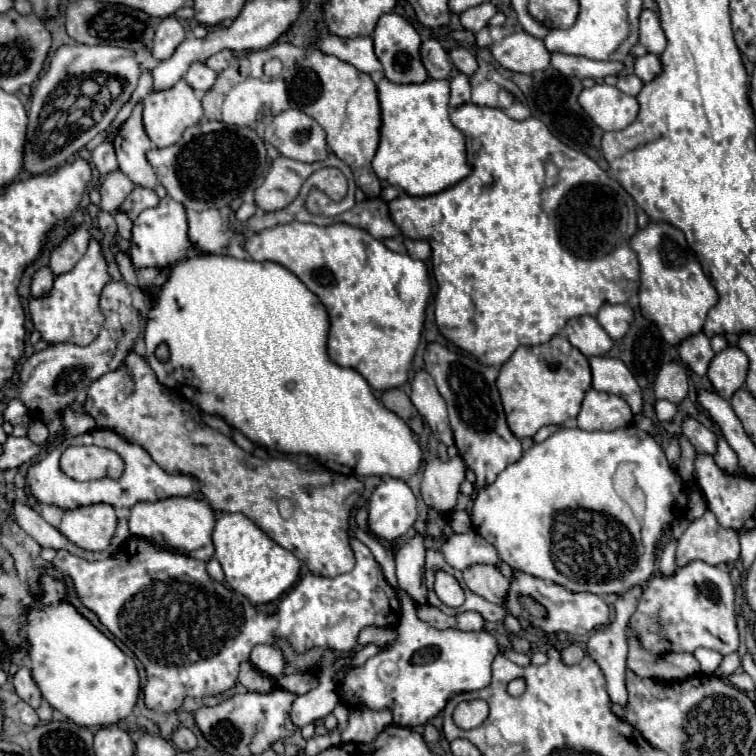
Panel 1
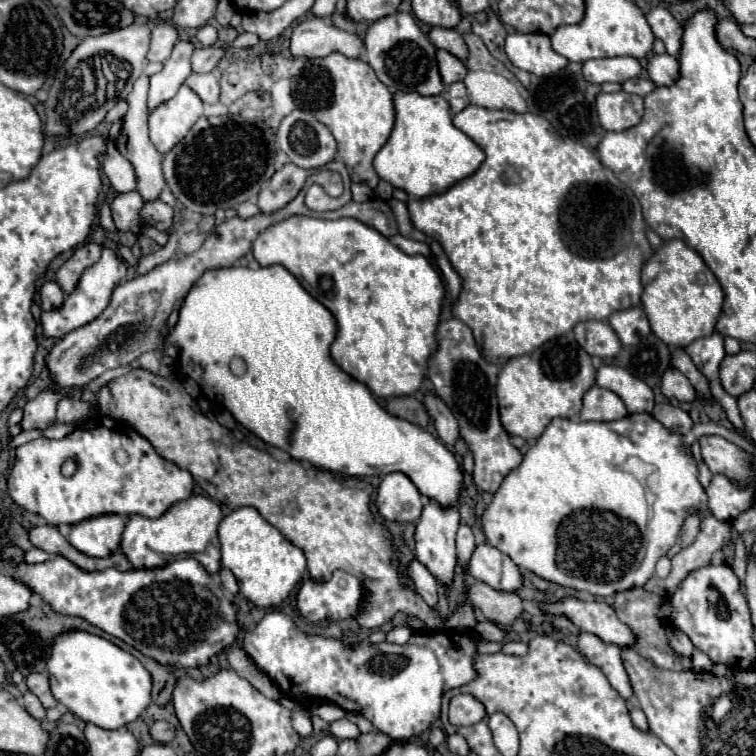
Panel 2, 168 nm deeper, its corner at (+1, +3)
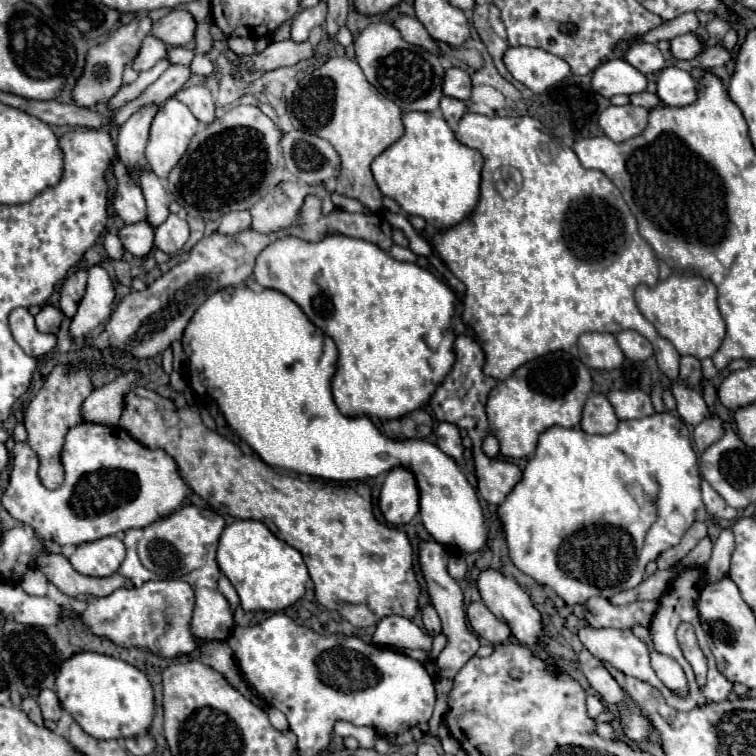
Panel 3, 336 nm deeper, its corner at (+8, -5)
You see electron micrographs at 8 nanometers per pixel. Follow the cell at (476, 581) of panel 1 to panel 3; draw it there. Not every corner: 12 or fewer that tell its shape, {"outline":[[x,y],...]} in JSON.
{"outline":[[470,602],[468,616],[474,632],[494,646],[512,636],[482,602]]}

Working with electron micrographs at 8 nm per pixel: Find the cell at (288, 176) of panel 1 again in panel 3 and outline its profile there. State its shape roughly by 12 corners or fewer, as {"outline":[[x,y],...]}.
{"outline":[[280,182],[250,208],[252,228],[270,234],[296,224],[302,200],[320,196],[334,210],[326,184]]}

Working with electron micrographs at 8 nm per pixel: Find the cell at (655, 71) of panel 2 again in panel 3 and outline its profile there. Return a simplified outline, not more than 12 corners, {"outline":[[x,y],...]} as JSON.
{"outline":[[676,66],[658,72],[656,94],[668,106],[696,100],[696,80]]}

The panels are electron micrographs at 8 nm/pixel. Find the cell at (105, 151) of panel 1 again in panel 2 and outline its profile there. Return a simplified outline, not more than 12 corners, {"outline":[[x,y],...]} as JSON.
{"outline":[[113,140],[103,170],[119,194],[137,190],[131,162]]}

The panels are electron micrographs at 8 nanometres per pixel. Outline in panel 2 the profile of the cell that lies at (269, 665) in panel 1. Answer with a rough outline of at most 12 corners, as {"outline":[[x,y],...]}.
{"outline":[[273,610],[241,646],[293,700],[361,714],[393,742],[477,678],[475,640],[305,634]]}

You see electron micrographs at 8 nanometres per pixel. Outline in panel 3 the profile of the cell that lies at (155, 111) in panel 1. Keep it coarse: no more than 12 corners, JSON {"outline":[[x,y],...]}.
{"outline":[[176,98],[154,116],[146,160],[166,180],[198,120]]}

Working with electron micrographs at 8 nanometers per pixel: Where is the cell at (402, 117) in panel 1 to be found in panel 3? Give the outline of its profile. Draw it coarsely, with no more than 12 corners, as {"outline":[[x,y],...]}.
{"outline":[[406,112],[372,162],[434,230],[476,206],[484,158],[438,114]]}

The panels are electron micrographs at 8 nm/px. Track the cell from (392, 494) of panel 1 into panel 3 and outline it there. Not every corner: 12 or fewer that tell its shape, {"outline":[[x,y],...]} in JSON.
{"outline":[[406,468],[390,470],[378,508],[394,526],[416,516],[418,486]]}

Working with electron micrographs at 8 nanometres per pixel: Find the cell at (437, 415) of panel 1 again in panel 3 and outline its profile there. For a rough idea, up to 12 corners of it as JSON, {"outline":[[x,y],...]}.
{"outline":[[438,424],[438,448],[462,458],[462,440],[454,424]]}

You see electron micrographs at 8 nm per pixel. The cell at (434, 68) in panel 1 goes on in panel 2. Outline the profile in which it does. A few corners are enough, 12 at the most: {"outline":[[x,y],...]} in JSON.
{"outline":[[445,50],[437,52],[445,86],[463,80],[467,66]]}

